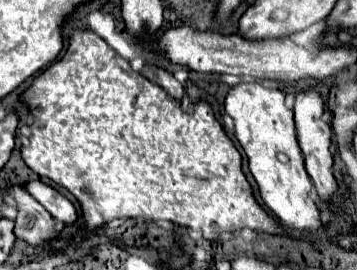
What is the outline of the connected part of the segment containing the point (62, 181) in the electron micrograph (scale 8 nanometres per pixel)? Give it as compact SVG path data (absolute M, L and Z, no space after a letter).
M75 31L69 39L69 49L65 51L63 59L61 61L55 61L51 67L47 67L35 81L33 85L23 93L23 101L29 103L31 107L31 115L35 117L35 123L33 123L33 131L31 133L31 139L29 139L29 147L27 149L21 149L21 155L25 159L25 163L41 177L47 177L51 179L53 183L65 187L67 191L71 191L81 207L83 207L83 221L85 221L85 227L87 229L97 229L105 223L109 223L111 219L115 217L147 217L147 219L153 219L153 221L159 221L159 219L169 219L173 221L175 225L181 225L181 227L189 227L189 229L197 229L203 233L205 239L209 241L219 241L219 233L223 231L241 231L241 229L253 229L253 231L263 231L263 233L271 233L271 235L285 235L287 231L257 203L255 195L253 195L253 189L247 181L247 177L243 175L243 169L241 169L241 153L237 151L237 147L233 145L233 141L227 137L221 121L215 117L213 109L209 107L207 101L197 101L193 105L193 113L189 111L183 111L181 107L181 101L169 97L159 85L155 85L153 81L149 81L147 77L143 77L141 73L133 71L129 61L119 57L115 53L115 49L111 49L99 35L95 35L93 31Z

